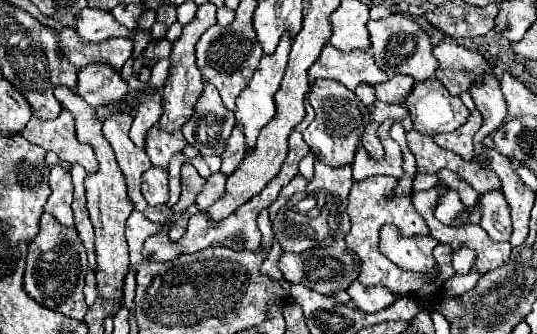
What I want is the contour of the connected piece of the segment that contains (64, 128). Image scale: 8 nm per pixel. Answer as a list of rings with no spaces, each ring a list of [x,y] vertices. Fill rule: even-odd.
[[[68,109],[60,111],[56,119],[42,119],[40,115],[32,113],[28,125],[20,131],[20,135],[46,151],[54,151],[60,161],[66,161],[70,165],[78,163],[88,173],[96,171],[96,157],[92,147],[76,143],[74,119]]]

